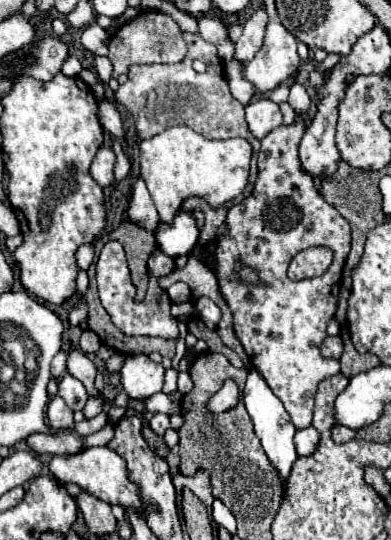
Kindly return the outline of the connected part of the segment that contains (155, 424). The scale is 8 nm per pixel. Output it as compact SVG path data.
M154 414L152 420L150 420L150 428L158 434L158 436L164 436L164 432L168 430L170 426L170 418L166 414Z

